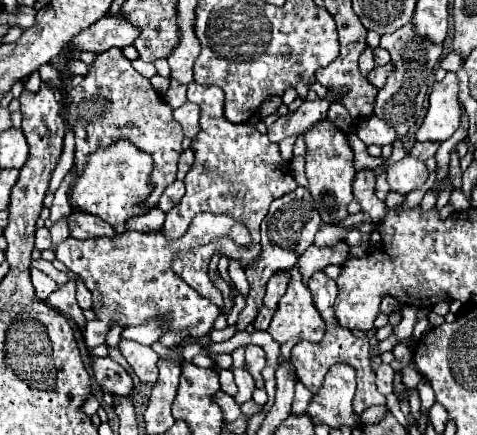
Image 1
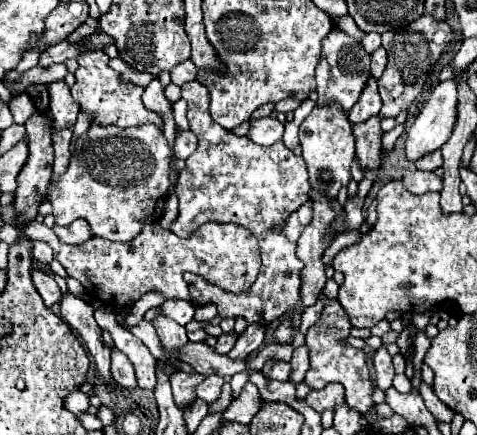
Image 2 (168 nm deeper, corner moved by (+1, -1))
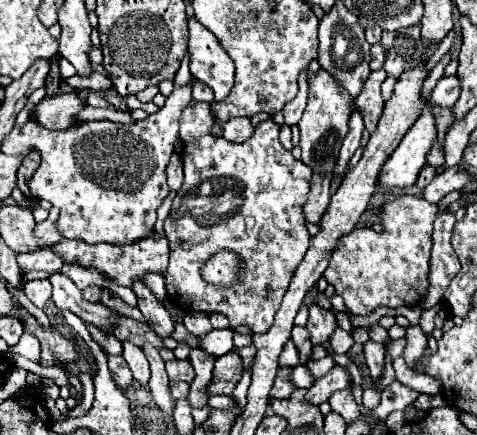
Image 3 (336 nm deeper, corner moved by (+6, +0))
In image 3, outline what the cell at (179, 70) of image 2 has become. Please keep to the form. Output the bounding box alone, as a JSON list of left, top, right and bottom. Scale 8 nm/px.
[190,79,214,103]

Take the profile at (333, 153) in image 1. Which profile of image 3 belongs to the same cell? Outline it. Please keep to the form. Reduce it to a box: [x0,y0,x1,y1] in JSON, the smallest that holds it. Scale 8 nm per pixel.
[298,71,352,177]

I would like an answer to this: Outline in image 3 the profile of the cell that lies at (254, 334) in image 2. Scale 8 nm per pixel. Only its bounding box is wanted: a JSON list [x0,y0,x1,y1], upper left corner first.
[208,349,244,395]

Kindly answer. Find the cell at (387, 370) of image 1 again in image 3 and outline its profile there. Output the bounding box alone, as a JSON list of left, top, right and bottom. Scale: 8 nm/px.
[364,341,386,381]

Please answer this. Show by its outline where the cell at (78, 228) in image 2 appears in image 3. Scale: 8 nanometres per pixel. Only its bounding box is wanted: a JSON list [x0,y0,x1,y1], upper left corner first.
[36,207,64,245]

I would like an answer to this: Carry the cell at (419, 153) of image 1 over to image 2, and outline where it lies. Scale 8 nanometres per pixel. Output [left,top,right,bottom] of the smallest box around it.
[415,150,443,172]

